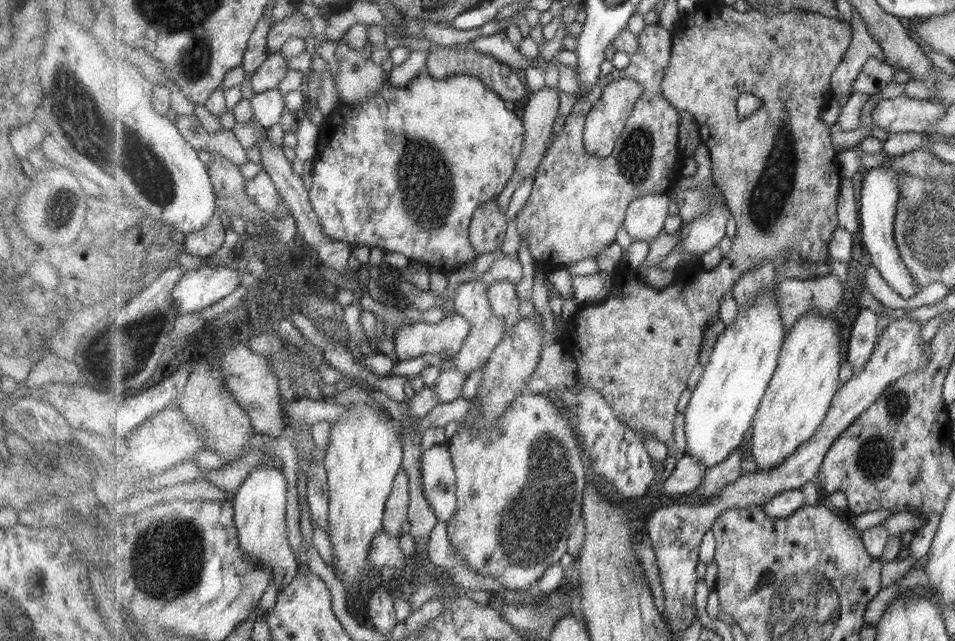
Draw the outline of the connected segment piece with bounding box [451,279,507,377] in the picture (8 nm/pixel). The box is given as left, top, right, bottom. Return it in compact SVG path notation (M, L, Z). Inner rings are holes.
M470 280L463 282L454 289L454 304L456 312L465 315L471 321L471 335L467 337L459 355L452 358L452 365L456 370L463 372L467 377L483 368L492 353L499 347L503 337L507 334L507 320L499 318L493 310L488 298L488 286L482 280Z

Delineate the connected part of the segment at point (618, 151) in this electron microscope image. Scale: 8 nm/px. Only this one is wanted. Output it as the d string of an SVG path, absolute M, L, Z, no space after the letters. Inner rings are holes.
M647 25L645 31L639 36L641 47L632 56L629 66L620 72L613 68L599 80L597 88L592 88L586 96L577 98L569 116L565 119L564 129L555 137L539 165L527 204L517 212L519 232L525 238L529 238L531 254L539 264L548 269L566 268L577 264L583 258L597 257L601 250L609 248L617 240L617 232L621 226L624 226L626 212L633 200L652 194L665 194L671 188L673 180L679 178L679 170L683 167L683 164L679 162L679 156L681 156L679 154L679 118L681 116L679 116L679 110L673 107L673 103L665 99L660 88L660 81L665 78L665 72L670 64L673 37L673 31L661 25ZM618 77L641 81L647 91L637 101L614 152L605 158L593 156L583 149L583 126L594 104L606 90L606 86Z

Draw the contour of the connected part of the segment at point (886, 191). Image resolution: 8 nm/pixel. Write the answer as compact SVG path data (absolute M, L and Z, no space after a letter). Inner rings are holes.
M869 169L863 171L862 178L859 200L862 244L871 256L872 264L880 276L894 289L894 292L903 299L913 298L921 290L921 286L907 268L907 263L901 258L895 236L897 209L901 198L901 182L897 180L896 170Z

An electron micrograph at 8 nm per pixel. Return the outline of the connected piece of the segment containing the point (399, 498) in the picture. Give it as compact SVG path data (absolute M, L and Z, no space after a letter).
M402 470L397 476L395 489L389 497L384 514L384 528L389 534L403 534L409 523L410 502L410 479L407 473Z

